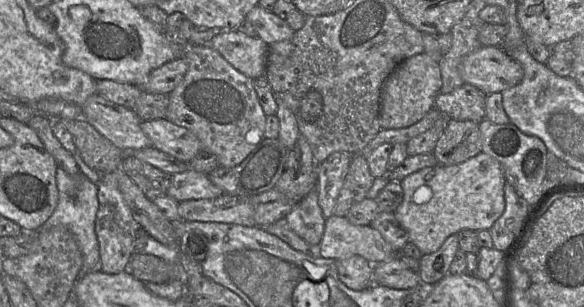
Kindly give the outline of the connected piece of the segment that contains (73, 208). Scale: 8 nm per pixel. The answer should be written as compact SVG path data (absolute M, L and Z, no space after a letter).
M77 151L73 154L73 158L80 170L80 173L75 176L69 176L61 167L58 166L56 184L59 192L59 200L54 213L41 226L41 228L50 228L62 225L73 233L83 258L81 277L93 270L99 270L100 253L95 233L95 221L99 209L97 185L101 179L101 175L87 166Z

